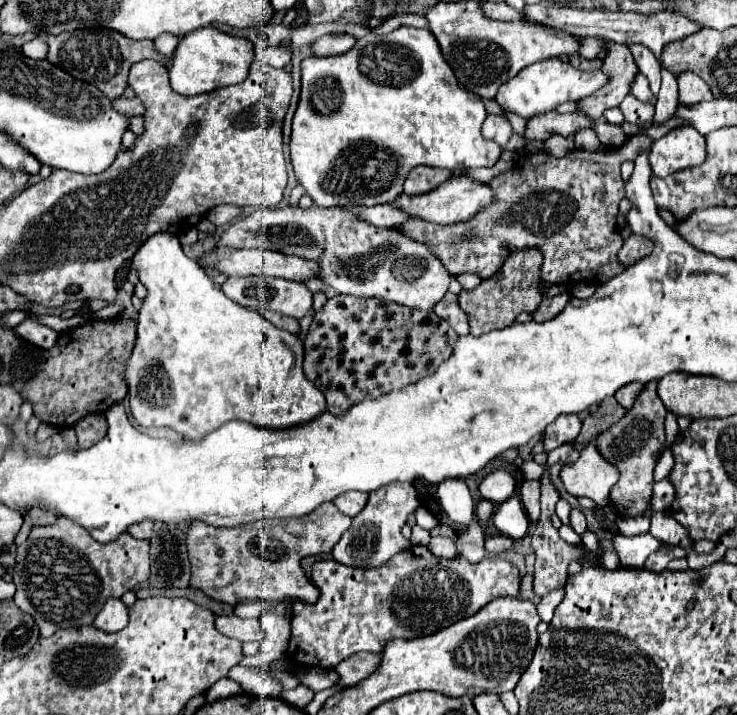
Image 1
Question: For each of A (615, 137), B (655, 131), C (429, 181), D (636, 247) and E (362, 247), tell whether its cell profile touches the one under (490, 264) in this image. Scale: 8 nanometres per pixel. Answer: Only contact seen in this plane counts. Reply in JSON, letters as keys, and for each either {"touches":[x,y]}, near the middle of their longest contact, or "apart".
{"A":{"touches":[616,147]},"B":{"touches":[646,135]},"C":"apart","D":{"touches":[618,258]},"E":{"touches":[427,248]}}

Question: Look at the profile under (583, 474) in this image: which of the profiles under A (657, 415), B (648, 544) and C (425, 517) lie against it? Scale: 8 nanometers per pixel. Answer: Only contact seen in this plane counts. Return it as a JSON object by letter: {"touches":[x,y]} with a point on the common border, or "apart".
{"A":{"touches":[612,465]},"B":"apart","C":"apart"}

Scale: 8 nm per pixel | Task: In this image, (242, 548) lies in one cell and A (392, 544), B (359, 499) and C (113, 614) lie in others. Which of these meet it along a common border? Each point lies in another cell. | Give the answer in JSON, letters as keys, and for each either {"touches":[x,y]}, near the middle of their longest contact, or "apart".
{"A":{"touches":[340,537]},"B":{"touches":[340,510]},"C":"apart"}

